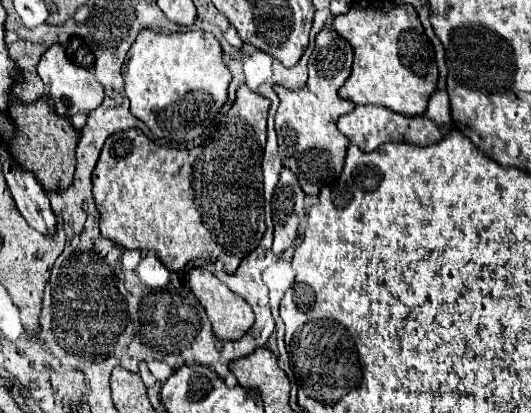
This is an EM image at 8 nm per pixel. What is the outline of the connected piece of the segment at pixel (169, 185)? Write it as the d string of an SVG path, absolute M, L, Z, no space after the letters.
M247 85L237 89L237 99L223 117L221 131L211 141L193 149L161 147L145 137L141 129L111 135L93 171L93 195L99 209L99 227L105 237L123 249L155 251L171 271L181 271L193 259L221 261L227 273L235 273L243 257L251 253L271 227L271 197L275 185L263 177L261 159L265 149L269 99L251 91Z

